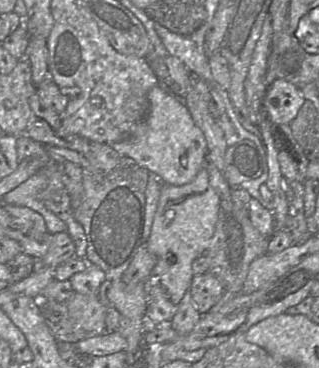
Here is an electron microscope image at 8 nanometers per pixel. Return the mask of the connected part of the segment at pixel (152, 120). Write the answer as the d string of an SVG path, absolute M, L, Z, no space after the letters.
M160 85L149 91L148 100L148 114L132 135L122 142L107 145L120 155L133 159L149 172L155 173L166 184L173 186L188 184L202 168L205 168L207 154L205 136L195 125L187 106L163 91Z

